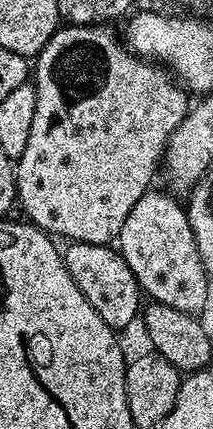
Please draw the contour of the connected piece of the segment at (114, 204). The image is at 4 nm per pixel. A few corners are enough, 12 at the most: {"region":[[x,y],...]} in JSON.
{"region":[[110,25],[36,56],[16,203],[113,244],[191,110]]}

